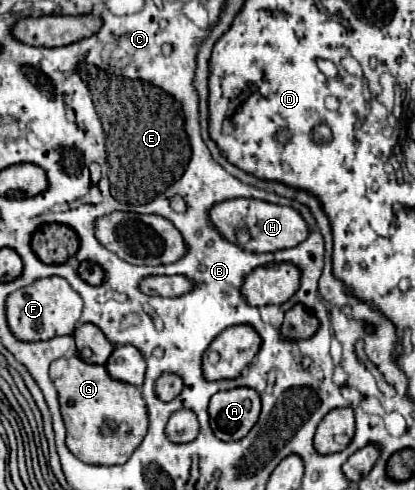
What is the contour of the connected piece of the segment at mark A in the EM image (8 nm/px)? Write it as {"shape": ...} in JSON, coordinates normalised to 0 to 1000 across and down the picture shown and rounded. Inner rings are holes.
{"shape":[[[573,790],[530,798],[506,814],[506,871],[535,900],[573,900],[598,888],[627,847],[627,806],[612,794]]]}

